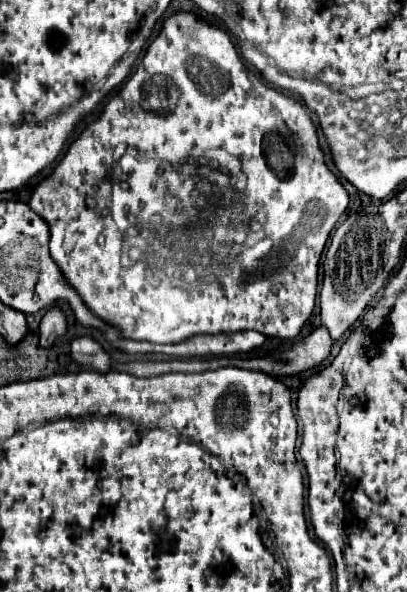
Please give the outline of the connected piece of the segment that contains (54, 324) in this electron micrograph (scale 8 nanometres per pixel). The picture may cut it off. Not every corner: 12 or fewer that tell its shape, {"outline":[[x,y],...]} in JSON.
{"outline":[[49,309],[39,325],[39,345],[51,347],[67,331],[61,309]]}

